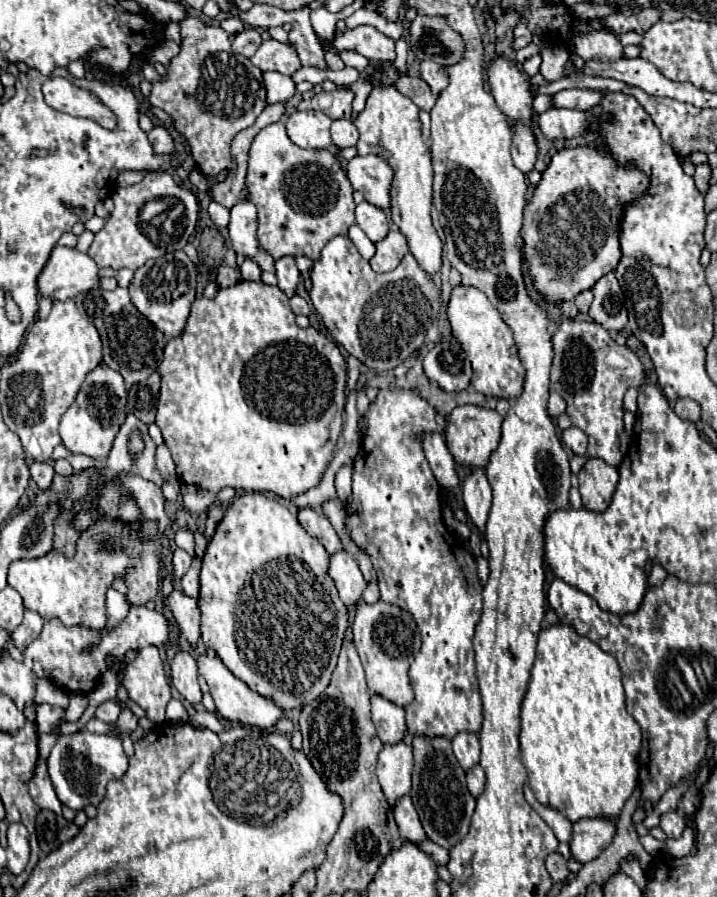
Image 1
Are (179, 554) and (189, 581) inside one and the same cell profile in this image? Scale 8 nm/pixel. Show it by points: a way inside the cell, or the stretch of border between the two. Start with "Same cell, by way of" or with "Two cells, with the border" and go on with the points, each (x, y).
Two cells, with the border (177, 580), (179, 578), (182, 578), (188, 572), (188, 569), (190, 569), (190, 567), (193, 565), (193, 556)

